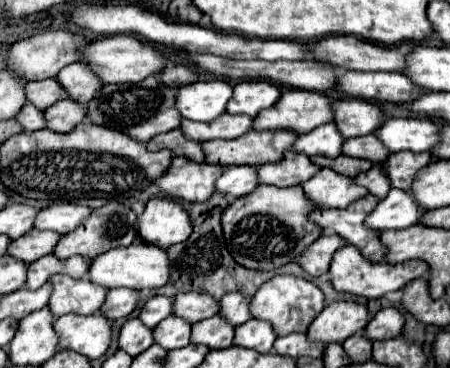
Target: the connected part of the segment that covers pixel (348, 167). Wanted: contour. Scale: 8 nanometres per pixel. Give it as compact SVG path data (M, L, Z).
M339 155L335 159L327 159L327 157L311 157L311 161L319 167L327 167L327 169L333 169L337 171L339 175L345 175L345 177L355 177L363 171L369 171L373 167L371 161L365 161L365 159L351 159L351 157L345 157L345 155Z

